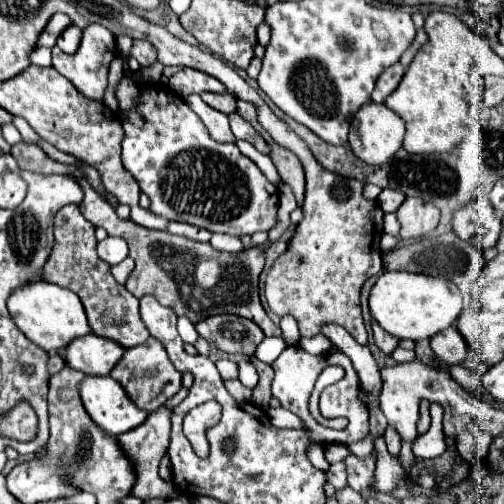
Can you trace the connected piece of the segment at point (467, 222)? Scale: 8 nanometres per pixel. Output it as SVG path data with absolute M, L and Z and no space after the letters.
M480 197L454 213L452 227L460 239L474 241L482 249L488 249L496 245L502 223L494 213L492 203L486 197Z

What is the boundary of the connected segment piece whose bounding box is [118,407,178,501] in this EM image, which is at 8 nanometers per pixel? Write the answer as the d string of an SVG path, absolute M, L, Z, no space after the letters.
M160 407L158 411L150 413L146 423L136 427L134 431L126 431L122 435L118 435L118 441L120 441L120 447L126 451L126 455L132 459L132 463L136 463L136 471L138 471L138 479L136 479L136 485L132 487L132 493L134 497L140 497L144 501L148 499L156 499L156 497L164 497L164 499L172 499L174 495L178 495L178 489L176 485L168 485L164 479L158 477L158 463L160 459L166 455L168 451L168 445L170 445L170 413L172 409L168 407Z

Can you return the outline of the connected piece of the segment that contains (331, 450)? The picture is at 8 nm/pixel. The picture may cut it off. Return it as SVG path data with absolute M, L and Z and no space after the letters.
M330 443L326 445L326 459L328 463L336 463L336 461L344 461L348 455L350 455L350 449L342 443Z

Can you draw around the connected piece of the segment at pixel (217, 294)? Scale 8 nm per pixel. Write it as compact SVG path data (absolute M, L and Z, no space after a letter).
M80 179L78 183L84 189L84 201L80 207L82 215L94 227L102 227L108 231L108 235L122 237L128 243L128 255L136 263L126 281L126 289L132 295L138 299L152 295L160 305L174 309L176 315L186 315L192 323L218 313L234 313L258 323L266 337L282 337L282 331L278 331L278 327L270 321L258 295L258 277L266 265L264 247L254 247L240 253L224 253L216 251L210 243L196 243L168 231L152 231L132 221L122 221L110 203L86 179Z

